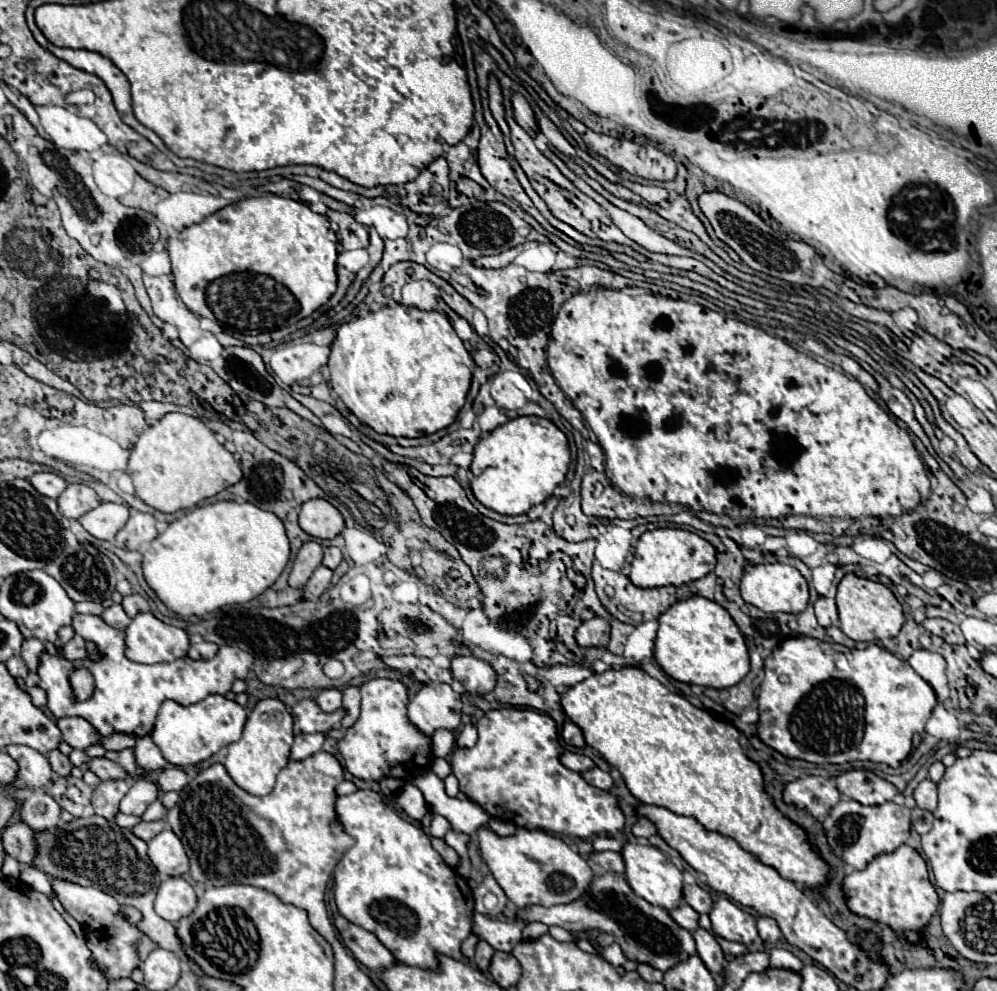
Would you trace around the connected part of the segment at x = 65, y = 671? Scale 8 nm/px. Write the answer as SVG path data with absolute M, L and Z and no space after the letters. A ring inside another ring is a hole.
M75 614L73 630L81 634L85 640L91 640L101 650L101 660L77 660L69 662L63 656L41 656L39 678L41 688L47 692L47 706L55 718L65 716L81 716L89 720L97 732L109 736L113 732L131 734L131 736L147 736L153 730L153 720L165 700L177 700L179 704L195 704L205 696L217 692L225 696L231 690L231 684L237 678L247 678L249 666L253 664L253 656L237 646L221 646L219 652L211 660L191 660L179 658L165 664L137 664L125 656L125 634L121 630L111 628L99 616ZM77 668L87 668L95 680L93 696L87 700L77 700L69 682L69 676Z

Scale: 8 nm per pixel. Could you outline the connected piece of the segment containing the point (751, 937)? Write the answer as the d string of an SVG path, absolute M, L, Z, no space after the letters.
M725 896L715 902L709 918L713 924L713 932L725 940L733 940L749 946L759 938L755 918L749 912L743 912L737 904L733 904Z

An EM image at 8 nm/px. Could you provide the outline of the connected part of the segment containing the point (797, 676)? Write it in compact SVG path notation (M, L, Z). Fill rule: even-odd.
M793 636L787 638L773 656L769 656L765 660L765 678L759 686L757 692L757 704L759 704L759 722L757 722L757 736L761 738L763 744L767 744L769 748L777 750L779 754L787 756L787 758L799 758L799 760L807 760L813 764L845 764L845 762L853 762L853 760L871 760L871 762L883 762L889 764L891 768L897 768L913 750L913 736L915 736L915 728L921 728L929 716L931 710L937 704L937 696L933 692L933 688L909 666L909 670L901 670L903 666L907 666L905 662L901 662L895 654L887 652L885 648L879 648L877 644L869 644L865 650L853 650L841 644L829 644L817 638L809 638L809 636ZM769 720L775 720L773 726L769 726Z

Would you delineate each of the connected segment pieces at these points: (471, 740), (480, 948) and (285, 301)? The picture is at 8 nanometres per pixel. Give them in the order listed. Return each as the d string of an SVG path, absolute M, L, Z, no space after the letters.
M467 722L467 724L461 728L461 732L457 734L455 746L457 746L457 748L471 748L471 746L475 746L475 742L477 742L477 728L475 728L471 722Z
M479 940L479 944L477 944L477 952L475 952L475 964L477 964L477 968L481 970L481 972L485 972L487 974L487 970L489 970L489 962L491 962L491 958L493 958L493 948L485 942L485 940Z
M261 196L249 197L225 206L223 210L215 212L213 216L205 218L201 224L189 226L185 230L181 230L175 238L167 240L167 250L169 250L169 258L171 258L171 266L173 266L173 278L175 278L175 288L179 298L183 300L183 304L197 316L209 318L209 320L217 320L219 326L225 332L239 332L245 336L257 336L261 332L273 332L277 328L285 328L285 326L293 326L295 322L299 322L301 318L307 318L311 312L315 312L319 306L323 306L335 292L337 288L337 274L335 274L335 264L337 264L337 238L335 232L329 228L329 222L325 216L315 214L309 210L307 204L303 202L295 202L291 198L277 198L277 196Z

